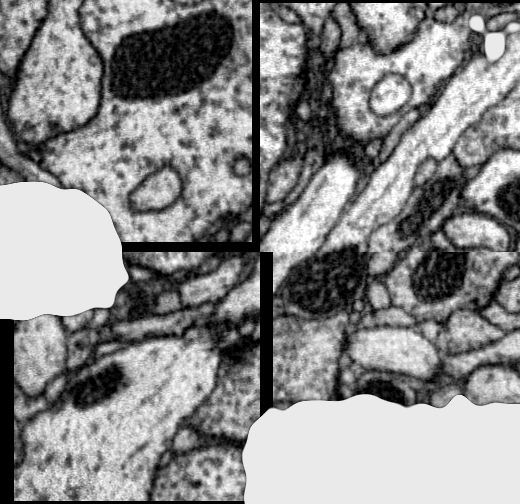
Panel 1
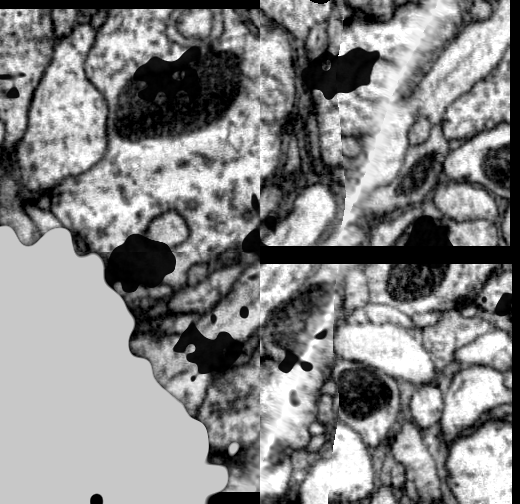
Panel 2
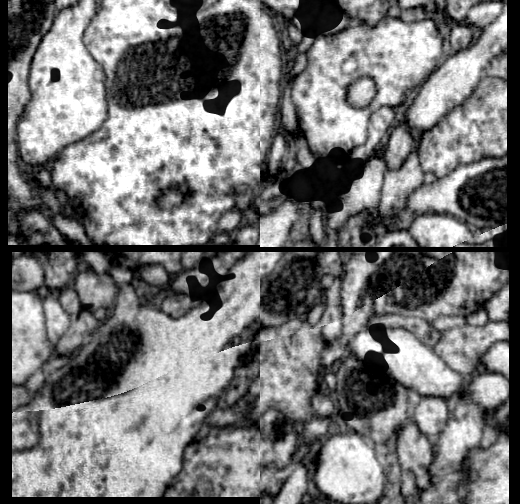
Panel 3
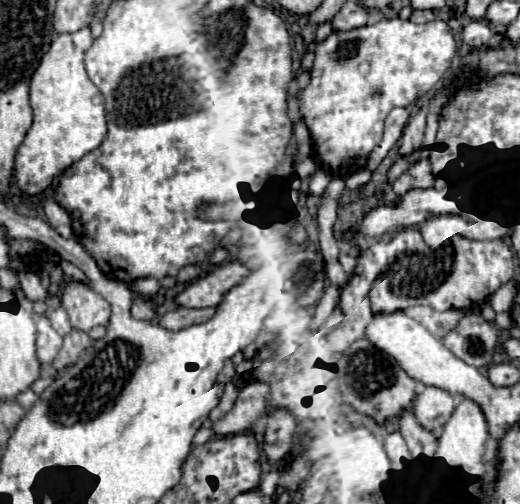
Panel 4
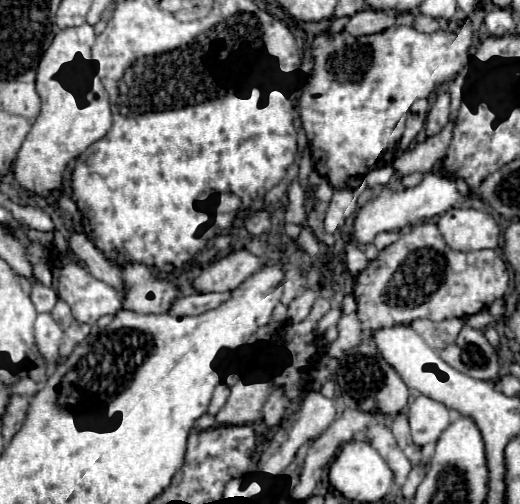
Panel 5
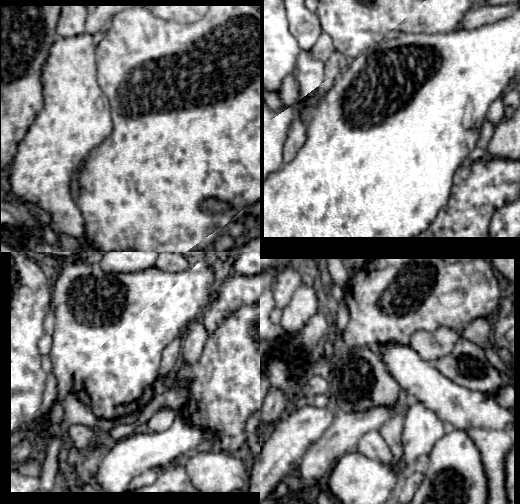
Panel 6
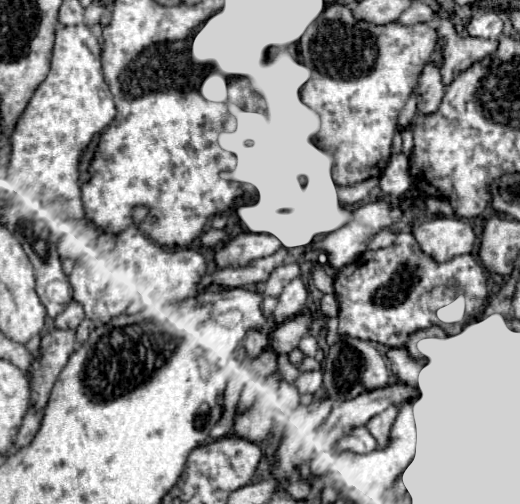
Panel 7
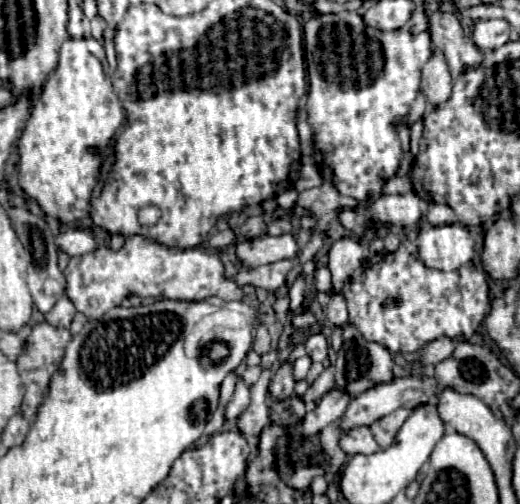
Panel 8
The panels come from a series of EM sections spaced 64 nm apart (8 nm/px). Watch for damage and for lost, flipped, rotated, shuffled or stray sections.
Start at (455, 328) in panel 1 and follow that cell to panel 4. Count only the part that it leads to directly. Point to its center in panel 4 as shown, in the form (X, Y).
(474, 342)

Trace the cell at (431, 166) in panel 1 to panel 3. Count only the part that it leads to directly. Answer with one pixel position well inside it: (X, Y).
(398, 149)

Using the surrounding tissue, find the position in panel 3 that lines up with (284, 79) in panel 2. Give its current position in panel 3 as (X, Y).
(270, 62)

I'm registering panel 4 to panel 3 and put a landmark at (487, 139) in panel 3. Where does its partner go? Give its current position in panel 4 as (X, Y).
(500, 139)

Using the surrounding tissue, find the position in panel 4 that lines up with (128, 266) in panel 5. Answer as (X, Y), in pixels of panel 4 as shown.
(125, 276)

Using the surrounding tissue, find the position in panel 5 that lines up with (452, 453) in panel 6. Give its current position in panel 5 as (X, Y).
(458, 445)

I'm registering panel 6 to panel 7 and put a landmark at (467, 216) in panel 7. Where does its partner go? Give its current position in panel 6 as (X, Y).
(233, 454)

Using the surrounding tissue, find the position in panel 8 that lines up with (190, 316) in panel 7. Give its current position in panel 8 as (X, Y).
(199, 318)

